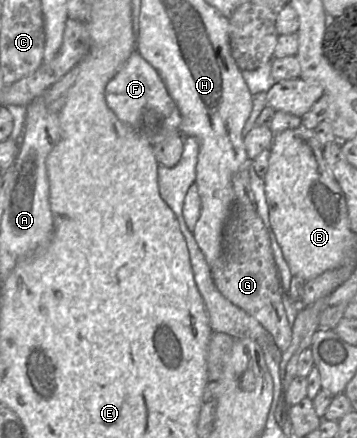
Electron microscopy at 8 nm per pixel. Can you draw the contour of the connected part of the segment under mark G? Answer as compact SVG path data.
M235 203L223 228L223 252L210 268L218 291L232 304L254 317L273 337L284 352L291 344L290 326L283 304L283 290L274 260L270 236L255 205Z

